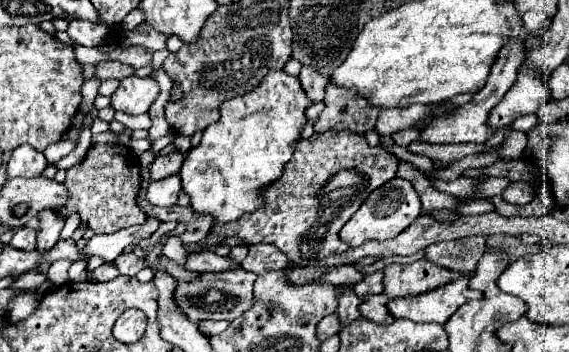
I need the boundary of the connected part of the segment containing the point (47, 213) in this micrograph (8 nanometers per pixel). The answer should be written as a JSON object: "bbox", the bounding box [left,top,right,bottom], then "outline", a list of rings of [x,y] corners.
{"bbox":[26,209,64,251],"outline":[[[44,209],[34,219],[30,219],[26,223],[26,227],[36,231],[38,249],[44,251],[44,249],[50,249],[58,241],[60,231],[64,227],[64,219],[60,219],[60,215],[56,215],[54,209]]]}

